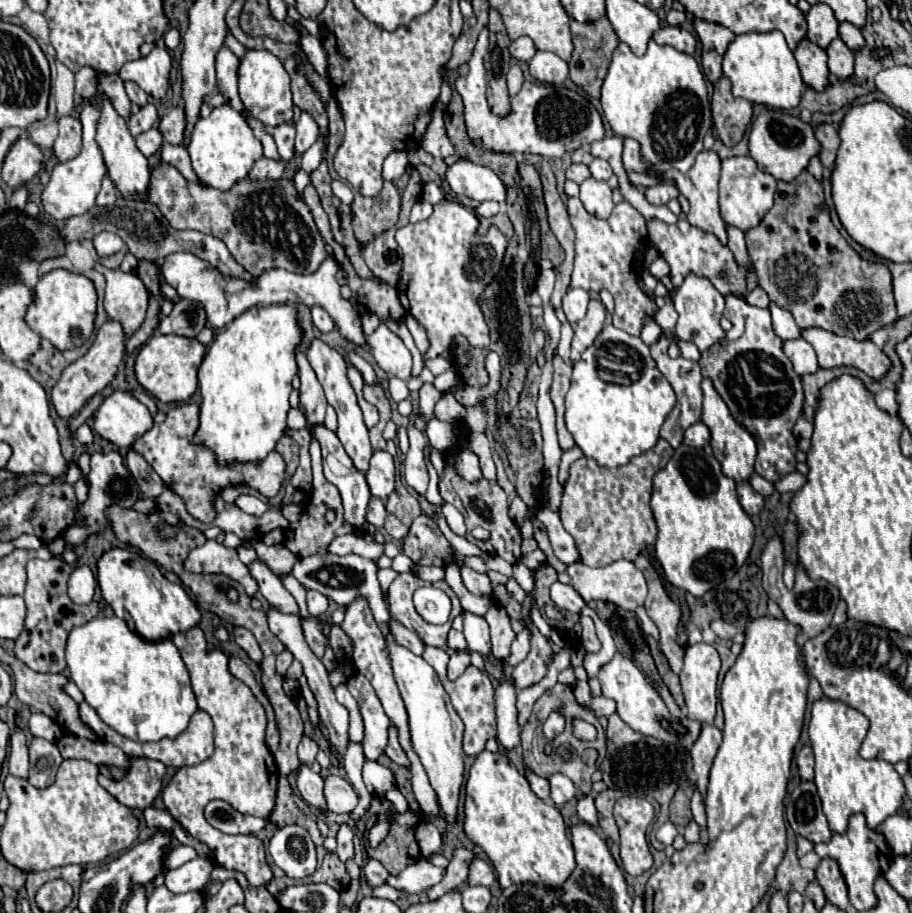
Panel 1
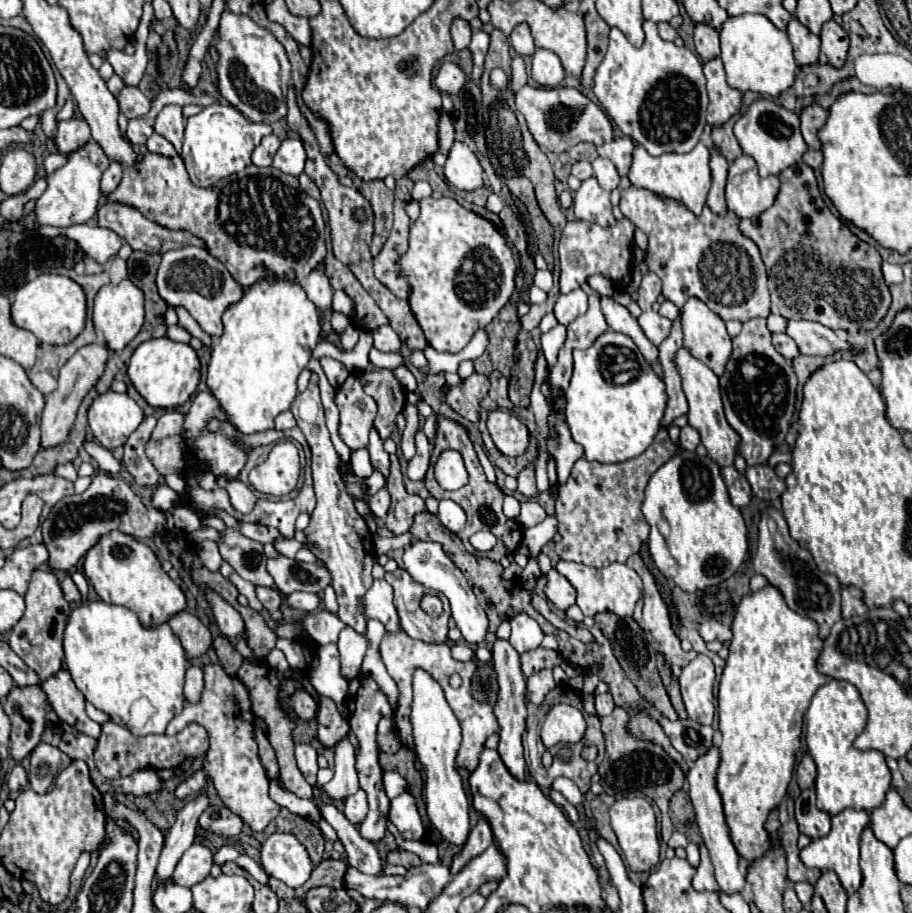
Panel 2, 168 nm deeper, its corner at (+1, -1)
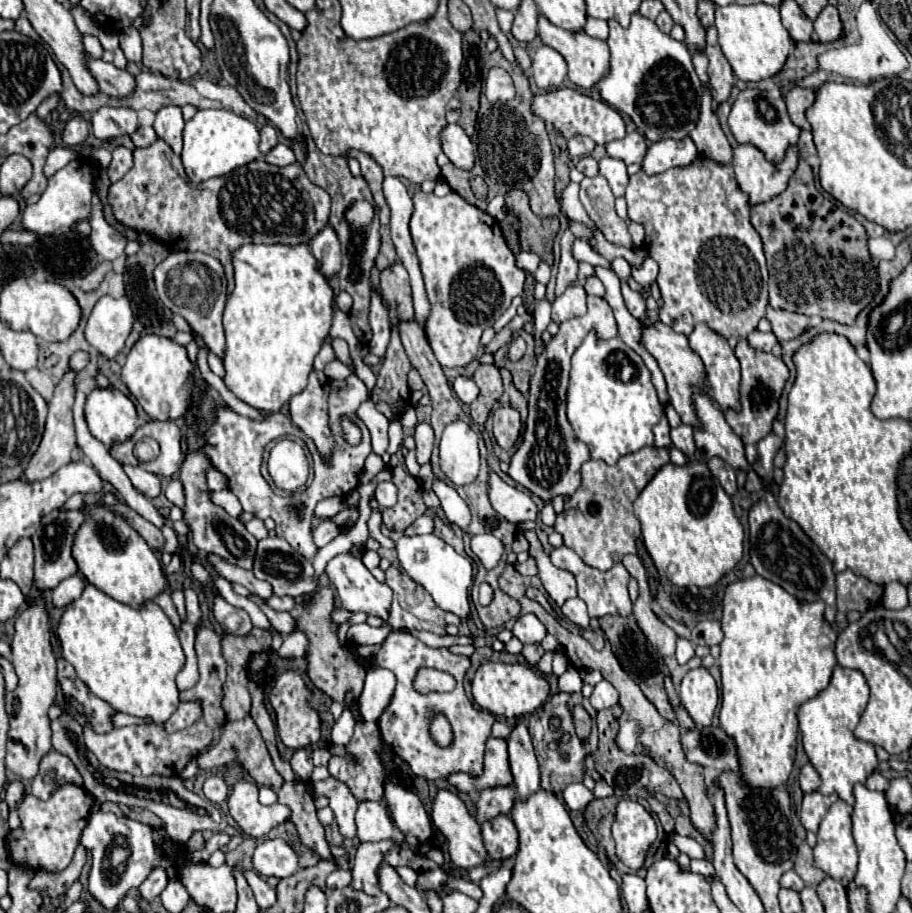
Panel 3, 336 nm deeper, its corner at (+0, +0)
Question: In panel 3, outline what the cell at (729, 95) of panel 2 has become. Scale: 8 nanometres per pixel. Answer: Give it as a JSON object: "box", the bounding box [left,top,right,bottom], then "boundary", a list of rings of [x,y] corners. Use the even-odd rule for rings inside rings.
{"box":[705,26,735,102],"boundary":[[[715,26],[707,28],[705,52],[707,52],[707,58],[709,58],[707,74],[709,74],[709,82],[711,82],[711,88],[713,88],[713,98],[715,98],[715,102],[725,102],[729,98],[731,86],[735,84],[735,76],[733,76],[733,70],[731,70],[727,58],[723,56],[723,52],[719,48]]]}

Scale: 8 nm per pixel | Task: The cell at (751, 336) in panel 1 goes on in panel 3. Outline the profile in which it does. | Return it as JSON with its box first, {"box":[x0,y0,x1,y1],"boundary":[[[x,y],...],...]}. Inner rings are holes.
{"box":[725,340,789,444],"boundary":[[[739,340],[735,348],[735,356],[741,364],[741,412],[729,410],[725,418],[727,424],[733,428],[733,432],[743,440],[743,444],[757,444],[761,438],[765,438],[771,432],[771,424],[777,418],[777,410],[779,410],[777,400],[789,378],[789,370],[781,358],[753,350],[747,344],[747,340]]]}

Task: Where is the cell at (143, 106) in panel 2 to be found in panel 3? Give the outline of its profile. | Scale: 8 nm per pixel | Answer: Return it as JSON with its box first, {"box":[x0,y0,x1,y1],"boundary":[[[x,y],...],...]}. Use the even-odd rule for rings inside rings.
{"box":[85,54,135,98],"boundary":[[[85,54],[85,60],[87,60],[87,70],[95,78],[101,92],[115,98],[123,98],[133,92],[135,78],[127,70],[121,70],[115,64],[103,62],[101,58],[91,58],[89,54]]]}

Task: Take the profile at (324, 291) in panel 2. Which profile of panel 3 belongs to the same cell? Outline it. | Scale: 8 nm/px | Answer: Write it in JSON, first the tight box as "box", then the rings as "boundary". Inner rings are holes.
{"box":[311,224,341,280],"boundary":[[[329,224],[311,240],[311,252],[321,262],[321,272],[327,280],[341,270],[341,246]]]}

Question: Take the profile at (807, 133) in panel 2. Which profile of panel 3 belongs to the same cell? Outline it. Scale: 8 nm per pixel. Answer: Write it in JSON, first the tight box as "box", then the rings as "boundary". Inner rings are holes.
{"box":[785,86,815,130],"boundary":[[[793,86],[787,94],[785,94],[785,104],[787,104],[787,112],[789,118],[795,126],[809,130],[809,122],[805,118],[805,110],[813,104],[815,100],[815,92],[811,88],[801,88],[801,86]]]}

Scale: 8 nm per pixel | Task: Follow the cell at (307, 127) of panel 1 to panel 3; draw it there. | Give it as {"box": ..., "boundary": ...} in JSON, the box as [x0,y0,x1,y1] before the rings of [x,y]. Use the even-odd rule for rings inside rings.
{"box":[265,144,295,166],"boundary":[[[277,144],[275,148],[269,150],[269,154],[265,154],[265,162],[273,164],[273,166],[289,166],[295,162],[295,154],[289,146]]]}

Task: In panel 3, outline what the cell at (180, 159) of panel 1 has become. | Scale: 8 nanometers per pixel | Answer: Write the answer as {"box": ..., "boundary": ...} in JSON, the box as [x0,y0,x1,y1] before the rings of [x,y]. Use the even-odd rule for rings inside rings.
{"box":[129,126,157,146],"boundary":[[[139,126],[129,138],[133,140],[135,146],[149,146],[149,144],[153,144],[157,140],[157,134],[155,134],[155,130],[151,126]]]}

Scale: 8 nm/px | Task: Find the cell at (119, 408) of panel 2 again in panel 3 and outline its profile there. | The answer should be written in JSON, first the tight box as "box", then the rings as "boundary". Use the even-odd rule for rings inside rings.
{"box":[85,388,137,448],"boundary":[[[93,388],[85,402],[85,420],[89,432],[111,448],[131,438],[137,430],[137,412],[133,402],[115,388]]]}

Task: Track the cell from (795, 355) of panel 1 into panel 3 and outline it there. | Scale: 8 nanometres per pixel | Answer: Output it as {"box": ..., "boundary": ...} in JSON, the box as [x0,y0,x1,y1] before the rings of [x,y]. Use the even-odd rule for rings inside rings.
{"box":[747,330,777,352],"boundary":[[[753,330],[751,334],[747,334],[747,342],[751,344],[751,348],[755,350],[761,350],[761,352],[771,352],[773,346],[777,344],[777,338],[773,332],[759,332],[759,330]]]}

